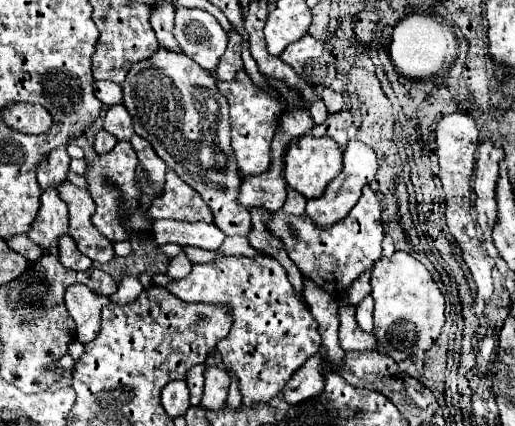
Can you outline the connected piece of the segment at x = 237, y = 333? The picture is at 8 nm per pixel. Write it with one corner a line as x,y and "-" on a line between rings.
220,257
208,263
192,265
192,271
184,279
172,279
168,273
156,273
152,277
154,285
168,289
182,301
198,301
198,303
216,303
226,305
234,315
234,325
222,341
218,341
216,349
222,355
224,367
234,371
240,379
240,393
246,405
252,403
268,403
276,397
290,377
306,363
308,357
320,351
320,333
318,323
314,321
312,313
306,305
294,295
294,289
286,277
284,267
274,257

